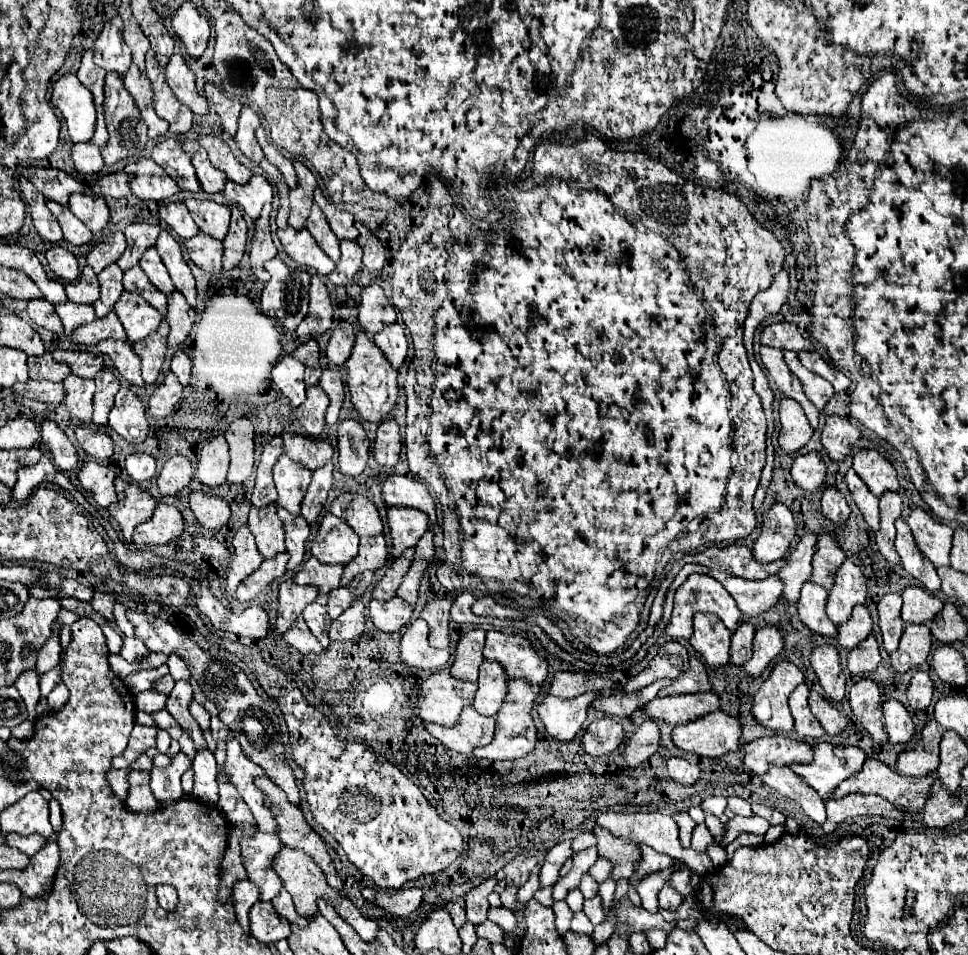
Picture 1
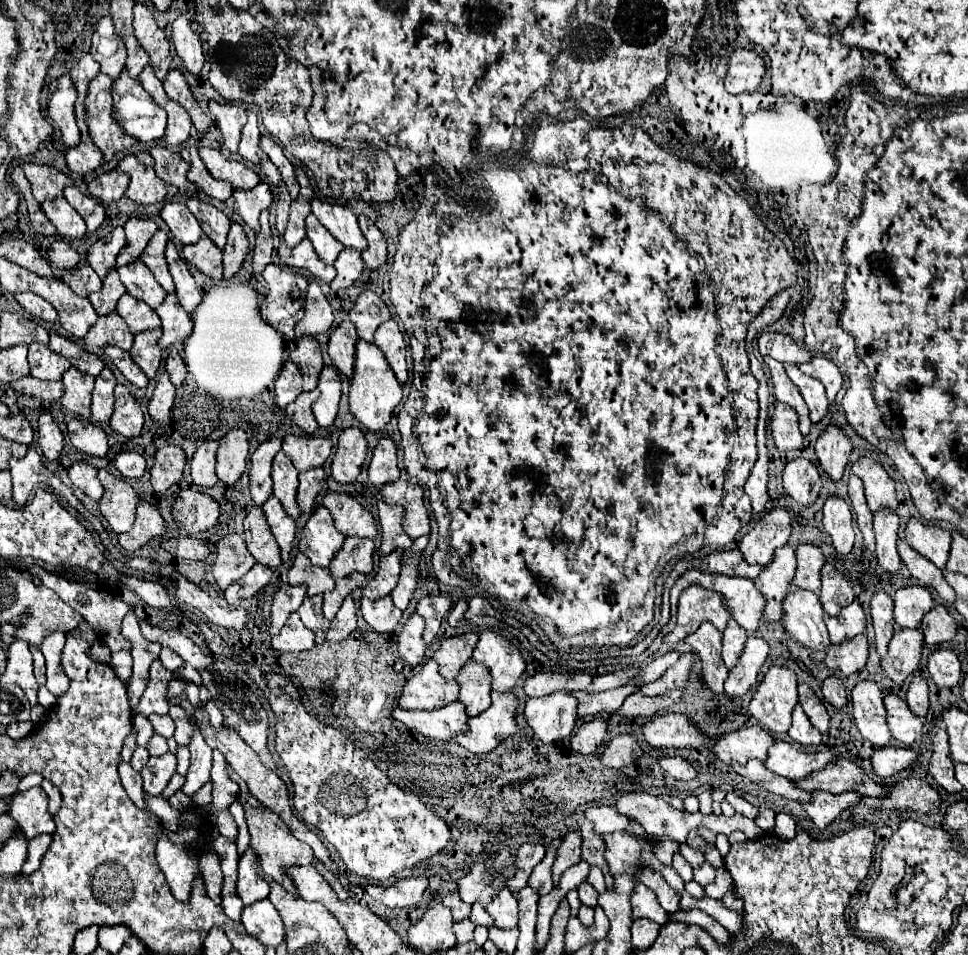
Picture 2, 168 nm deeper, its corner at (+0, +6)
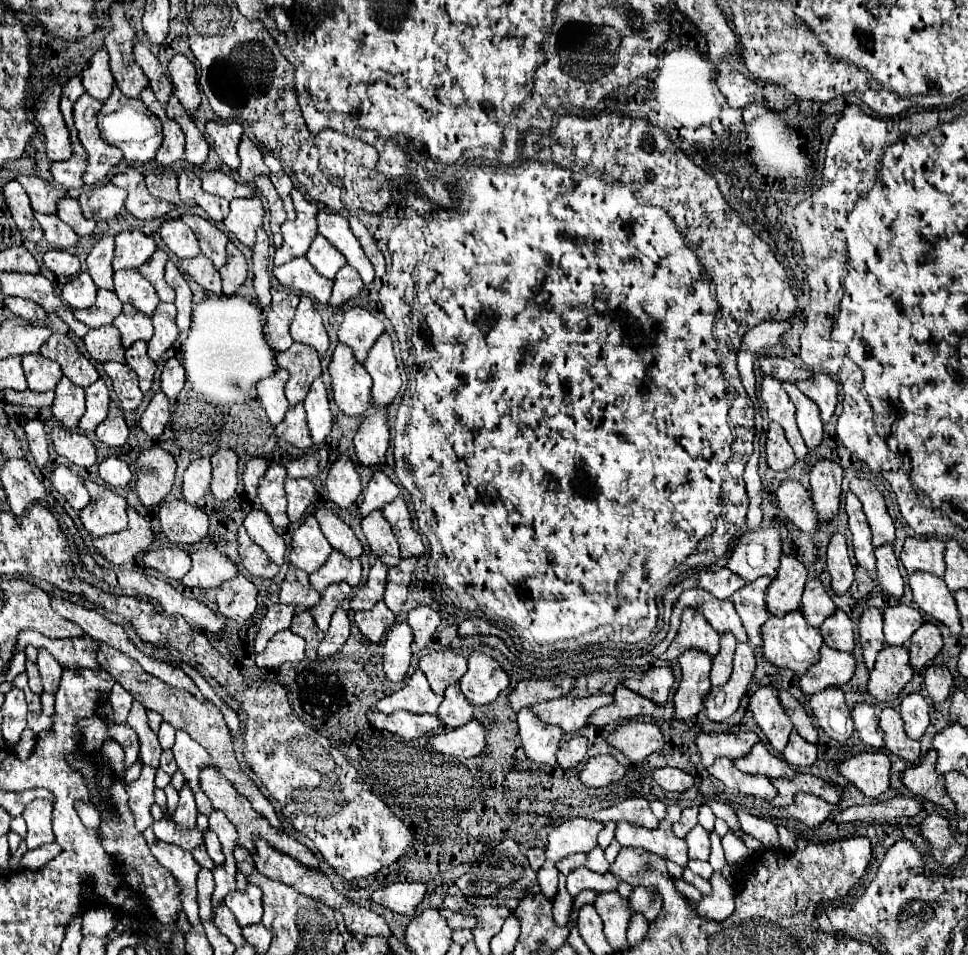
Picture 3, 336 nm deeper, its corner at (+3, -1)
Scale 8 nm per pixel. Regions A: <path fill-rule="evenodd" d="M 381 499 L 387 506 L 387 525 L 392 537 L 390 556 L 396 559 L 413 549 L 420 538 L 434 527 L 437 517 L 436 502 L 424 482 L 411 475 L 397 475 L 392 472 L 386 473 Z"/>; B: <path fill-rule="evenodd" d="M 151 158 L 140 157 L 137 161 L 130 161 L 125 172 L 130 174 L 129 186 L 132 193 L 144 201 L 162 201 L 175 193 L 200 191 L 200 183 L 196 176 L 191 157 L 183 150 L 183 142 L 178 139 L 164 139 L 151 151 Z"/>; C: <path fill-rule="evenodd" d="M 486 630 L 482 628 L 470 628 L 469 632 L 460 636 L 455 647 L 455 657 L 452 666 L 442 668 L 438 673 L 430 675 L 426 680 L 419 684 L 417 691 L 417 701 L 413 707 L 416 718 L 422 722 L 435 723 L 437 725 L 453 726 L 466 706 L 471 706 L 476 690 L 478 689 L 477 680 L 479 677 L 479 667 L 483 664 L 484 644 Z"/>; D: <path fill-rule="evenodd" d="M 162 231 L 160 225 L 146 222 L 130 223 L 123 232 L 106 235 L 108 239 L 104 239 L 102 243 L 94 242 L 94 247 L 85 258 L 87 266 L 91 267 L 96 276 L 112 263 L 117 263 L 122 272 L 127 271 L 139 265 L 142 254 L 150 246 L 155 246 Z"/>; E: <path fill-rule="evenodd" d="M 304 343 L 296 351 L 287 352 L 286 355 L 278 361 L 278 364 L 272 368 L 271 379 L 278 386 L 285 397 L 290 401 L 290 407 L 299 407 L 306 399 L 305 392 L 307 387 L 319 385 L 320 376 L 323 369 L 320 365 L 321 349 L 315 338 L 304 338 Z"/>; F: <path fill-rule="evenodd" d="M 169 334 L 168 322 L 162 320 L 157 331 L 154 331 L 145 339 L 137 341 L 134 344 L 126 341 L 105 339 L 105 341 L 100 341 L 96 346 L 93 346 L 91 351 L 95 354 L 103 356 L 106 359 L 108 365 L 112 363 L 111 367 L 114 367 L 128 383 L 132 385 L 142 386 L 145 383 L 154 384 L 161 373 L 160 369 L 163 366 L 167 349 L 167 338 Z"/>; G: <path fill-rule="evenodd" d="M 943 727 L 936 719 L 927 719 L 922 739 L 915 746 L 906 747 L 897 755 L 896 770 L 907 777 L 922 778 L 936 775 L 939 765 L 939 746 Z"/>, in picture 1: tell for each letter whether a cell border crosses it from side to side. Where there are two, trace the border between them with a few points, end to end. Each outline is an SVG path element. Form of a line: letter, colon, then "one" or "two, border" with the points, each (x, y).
A: two, border (387, 507), (411, 506), (421, 510), (428, 518), (427, 527), (429, 529)
B: two, border (151, 157), (175, 182), (180, 190)
C: two, border (448, 667), (448, 671), (456, 678), (476, 683)
D: two, border (123, 231), (126, 245), (117, 262)
E: two, border (289, 353), (304, 366), (303, 382), (307, 386)
F: two, border (133, 344), (133, 350), (140, 362), (141, 378), (145, 382)
G: one

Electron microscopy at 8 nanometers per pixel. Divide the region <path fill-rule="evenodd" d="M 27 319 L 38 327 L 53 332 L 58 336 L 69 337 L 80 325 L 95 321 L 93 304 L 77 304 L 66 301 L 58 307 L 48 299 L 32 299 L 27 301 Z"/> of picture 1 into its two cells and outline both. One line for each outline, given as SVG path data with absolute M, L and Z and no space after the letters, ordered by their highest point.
M45 298L32 299L27 301L26 308L27 319L48 332L64 336L64 326L62 326L62 320L55 303L51 303Z
M66 301L57 307L59 317L62 320L62 326L64 326L64 337L71 336L80 325L95 321L96 314L93 304L77 304Z

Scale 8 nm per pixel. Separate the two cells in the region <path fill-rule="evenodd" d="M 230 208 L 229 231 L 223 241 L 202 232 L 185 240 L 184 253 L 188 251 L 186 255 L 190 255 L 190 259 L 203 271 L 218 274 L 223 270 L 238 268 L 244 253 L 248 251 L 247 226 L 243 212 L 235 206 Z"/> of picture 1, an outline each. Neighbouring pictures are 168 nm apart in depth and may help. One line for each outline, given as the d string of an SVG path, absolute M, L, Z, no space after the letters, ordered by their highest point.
M235 206L230 208L229 231L226 238L223 239L223 270L238 268L244 253L248 251L246 246L247 226L243 218L243 212Z
M198 232L191 239L185 240L186 247L184 253L190 255L198 268L211 273L220 273L223 271L223 241L219 241L211 235Z

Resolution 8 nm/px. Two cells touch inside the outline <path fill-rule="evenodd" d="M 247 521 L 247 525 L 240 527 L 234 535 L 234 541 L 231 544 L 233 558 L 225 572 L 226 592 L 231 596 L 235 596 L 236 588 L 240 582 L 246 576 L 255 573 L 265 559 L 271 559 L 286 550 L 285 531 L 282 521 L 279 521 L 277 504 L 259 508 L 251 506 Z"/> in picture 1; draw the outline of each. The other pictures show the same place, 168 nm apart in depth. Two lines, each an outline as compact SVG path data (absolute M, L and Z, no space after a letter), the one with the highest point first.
M277 504L259 508L251 506L247 521L248 530L250 530L250 533L254 536L257 549L263 558L271 559L279 553L285 552L285 531L282 521L279 521Z
M243 525L236 531L233 540L231 544L233 558L225 572L226 592L231 596L235 596L240 582L246 576L255 573L265 561L257 549L256 540L247 525Z

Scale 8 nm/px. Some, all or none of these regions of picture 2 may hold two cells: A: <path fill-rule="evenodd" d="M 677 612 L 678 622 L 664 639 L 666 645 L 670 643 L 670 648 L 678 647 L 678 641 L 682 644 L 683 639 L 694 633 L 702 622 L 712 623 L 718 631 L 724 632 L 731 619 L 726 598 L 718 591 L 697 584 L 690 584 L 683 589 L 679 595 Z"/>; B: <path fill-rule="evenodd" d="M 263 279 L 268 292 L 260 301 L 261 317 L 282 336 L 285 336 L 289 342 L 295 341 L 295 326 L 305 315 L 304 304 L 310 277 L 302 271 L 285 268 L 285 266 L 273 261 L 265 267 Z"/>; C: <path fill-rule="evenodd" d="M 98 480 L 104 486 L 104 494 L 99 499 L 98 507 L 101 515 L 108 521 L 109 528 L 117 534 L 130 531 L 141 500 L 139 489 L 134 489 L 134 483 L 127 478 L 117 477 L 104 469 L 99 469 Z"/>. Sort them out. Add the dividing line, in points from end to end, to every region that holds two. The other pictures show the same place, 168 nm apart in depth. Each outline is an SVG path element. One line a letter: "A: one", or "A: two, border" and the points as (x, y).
A: one
B: one
C: one

